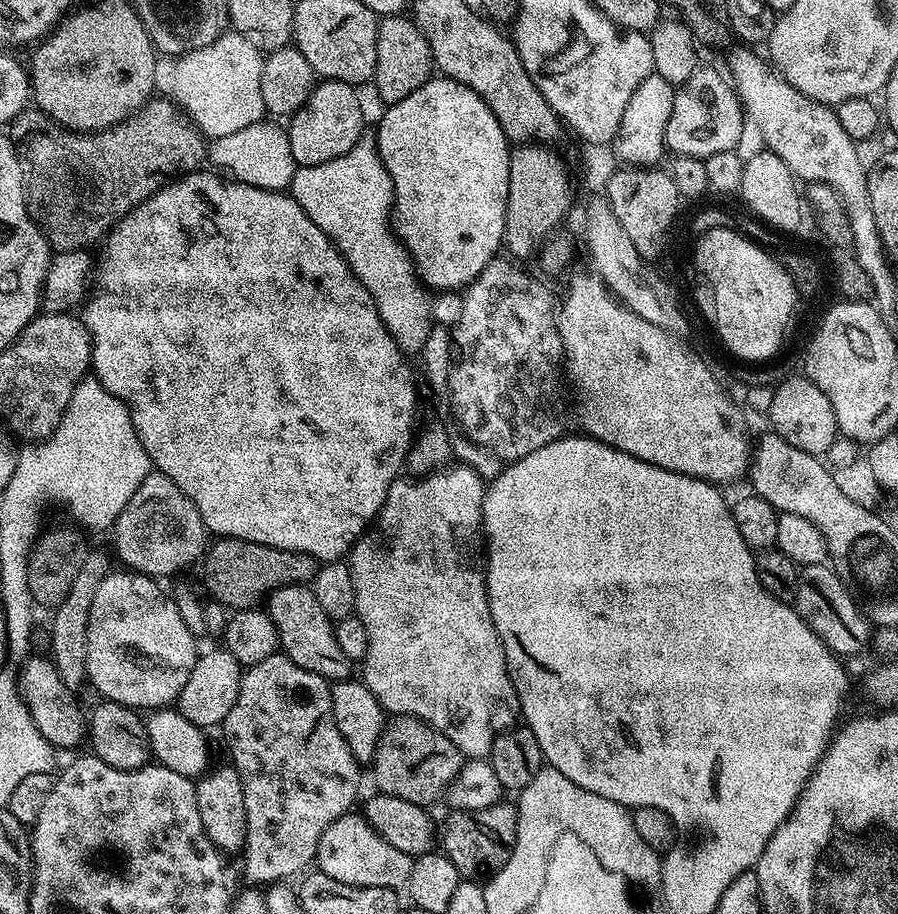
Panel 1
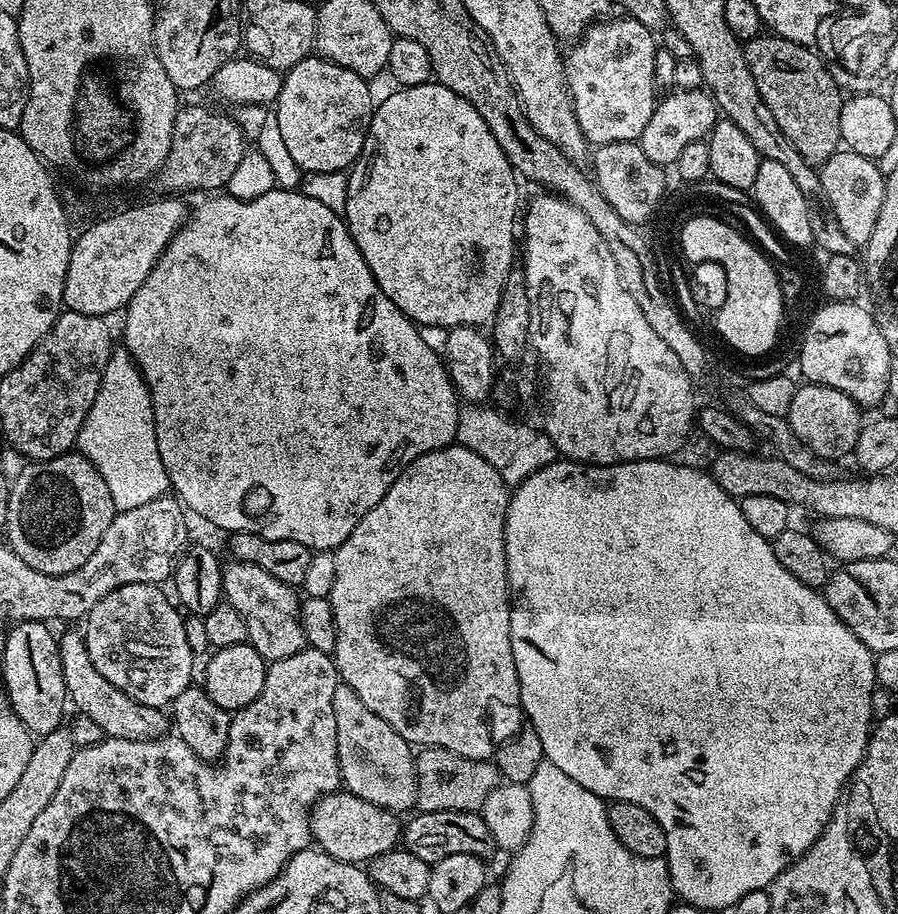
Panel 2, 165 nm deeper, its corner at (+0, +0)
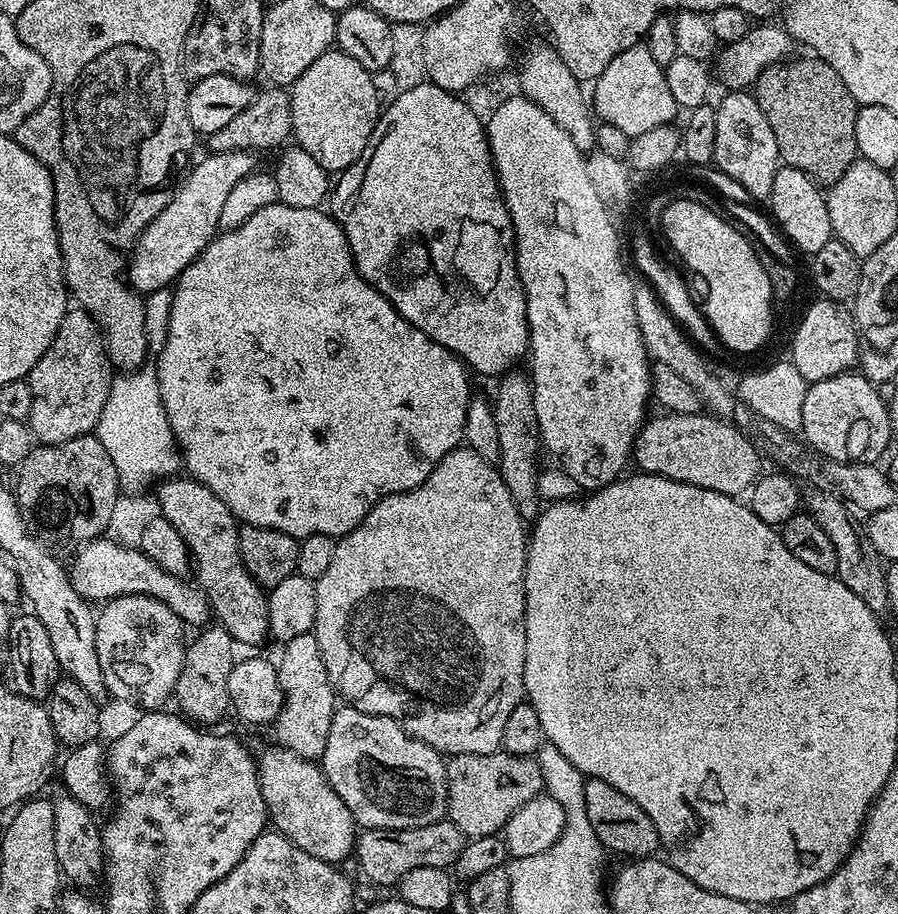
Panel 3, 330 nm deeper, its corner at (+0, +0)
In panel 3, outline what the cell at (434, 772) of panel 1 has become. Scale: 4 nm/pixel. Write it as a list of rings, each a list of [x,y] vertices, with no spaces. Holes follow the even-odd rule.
[[[503,750],[490,754],[458,754],[451,757],[446,764],[448,770],[448,811],[447,819],[462,830],[466,838],[477,836],[497,835],[505,826],[506,822],[530,798],[541,795],[545,791],[544,775],[535,758],[530,756],[515,756]]]

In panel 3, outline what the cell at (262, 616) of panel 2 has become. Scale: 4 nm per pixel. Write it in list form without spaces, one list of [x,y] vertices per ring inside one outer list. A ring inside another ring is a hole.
[[[165,478],[159,481],[154,497],[161,506],[161,516],[168,519],[178,530],[185,544],[191,552],[194,561],[194,580],[199,588],[206,594],[208,604],[212,608],[212,615],[218,621],[219,627],[228,631],[233,641],[240,644],[260,644],[269,639],[268,630],[268,597],[265,589],[260,587],[258,581],[246,570],[240,557],[240,541],[238,539],[238,521],[236,515],[214,494],[205,484],[191,478]]]

